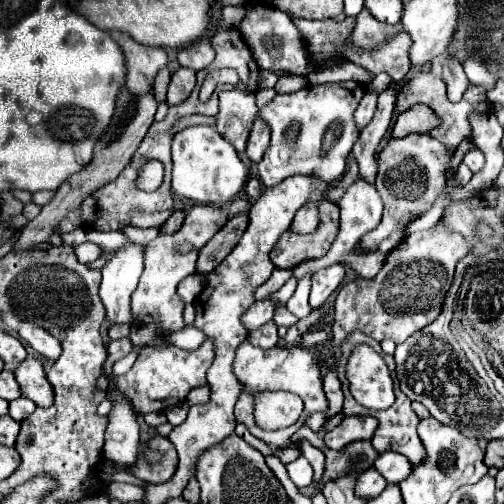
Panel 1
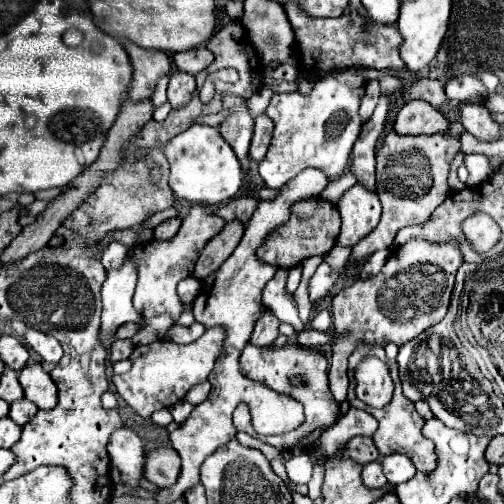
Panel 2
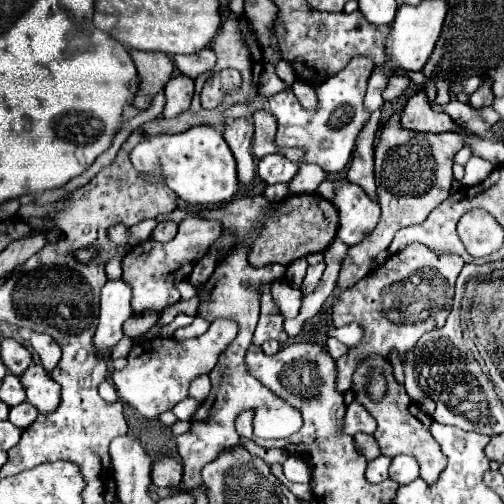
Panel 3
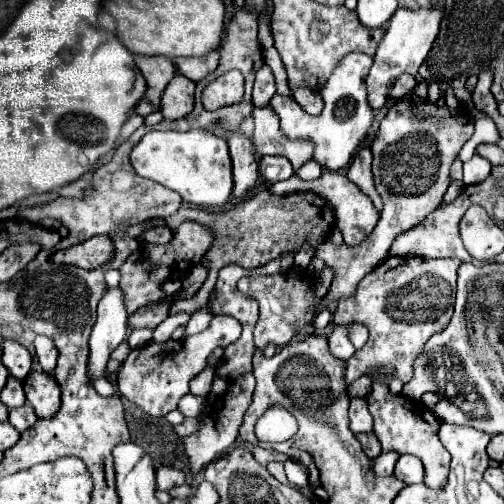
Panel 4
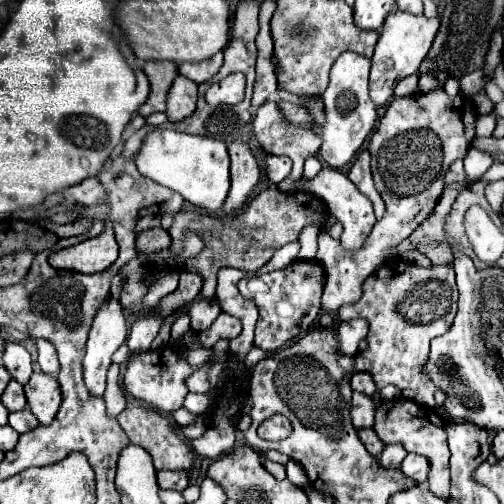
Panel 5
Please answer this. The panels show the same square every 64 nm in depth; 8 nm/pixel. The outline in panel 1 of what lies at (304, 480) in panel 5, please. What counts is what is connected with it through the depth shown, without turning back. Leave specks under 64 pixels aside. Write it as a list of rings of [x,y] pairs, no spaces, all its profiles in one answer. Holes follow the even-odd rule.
[[[304,456],[296,458],[294,462],[290,462],[290,464],[286,466],[286,470],[288,470],[290,480],[296,484],[296,488],[304,488],[304,486],[310,486],[310,484],[312,484],[314,470],[312,470],[310,462],[308,462]]]

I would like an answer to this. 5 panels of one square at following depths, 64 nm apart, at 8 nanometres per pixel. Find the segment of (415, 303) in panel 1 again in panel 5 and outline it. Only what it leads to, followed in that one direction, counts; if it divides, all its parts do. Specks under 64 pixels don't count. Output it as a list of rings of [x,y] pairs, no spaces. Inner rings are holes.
[[[394,256],[386,260],[372,276],[368,276],[362,284],[362,296],[354,304],[344,304],[336,312],[336,320],[352,320],[352,318],[364,318],[370,324],[368,330],[368,348],[358,352],[354,356],[354,372],[368,372],[376,388],[384,388],[388,384],[396,384],[398,388],[414,388],[418,392],[416,402],[434,408],[434,392],[438,390],[424,374],[422,364],[428,358],[430,352],[430,340],[434,336],[444,334],[456,316],[456,300],[458,300],[458,288],[456,288],[456,274],[454,274],[454,262],[450,264],[432,264],[430,268],[416,266],[400,256]]]

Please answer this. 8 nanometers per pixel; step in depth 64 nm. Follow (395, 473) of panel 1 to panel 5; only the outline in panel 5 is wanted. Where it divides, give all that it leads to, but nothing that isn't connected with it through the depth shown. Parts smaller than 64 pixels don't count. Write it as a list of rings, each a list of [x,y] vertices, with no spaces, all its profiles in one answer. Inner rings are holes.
[[[408,454],[404,458],[404,462],[400,464],[400,470],[404,472],[404,476],[422,484],[422,482],[426,482],[426,476],[428,476],[428,460],[420,454]]]

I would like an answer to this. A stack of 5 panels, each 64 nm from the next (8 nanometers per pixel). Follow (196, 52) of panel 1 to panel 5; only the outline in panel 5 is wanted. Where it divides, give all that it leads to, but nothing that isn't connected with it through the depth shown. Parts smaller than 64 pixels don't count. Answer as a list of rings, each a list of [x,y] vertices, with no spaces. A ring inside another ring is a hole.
[[[218,52],[216,56],[210,56],[208,60],[200,60],[196,64],[180,64],[178,70],[180,70],[182,76],[200,84],[200,82],[210,80],[218,72],[220,66],[222,66],[222,52]]]

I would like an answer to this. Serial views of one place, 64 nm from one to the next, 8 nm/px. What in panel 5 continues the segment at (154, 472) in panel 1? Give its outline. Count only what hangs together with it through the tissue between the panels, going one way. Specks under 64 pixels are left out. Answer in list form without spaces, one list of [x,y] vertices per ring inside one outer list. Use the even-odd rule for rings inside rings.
[[[160,470],[158,472],[158,486],[160,488],[172,488],[172,490],[184,490],[188,486],[186,472],[178,470]]]

